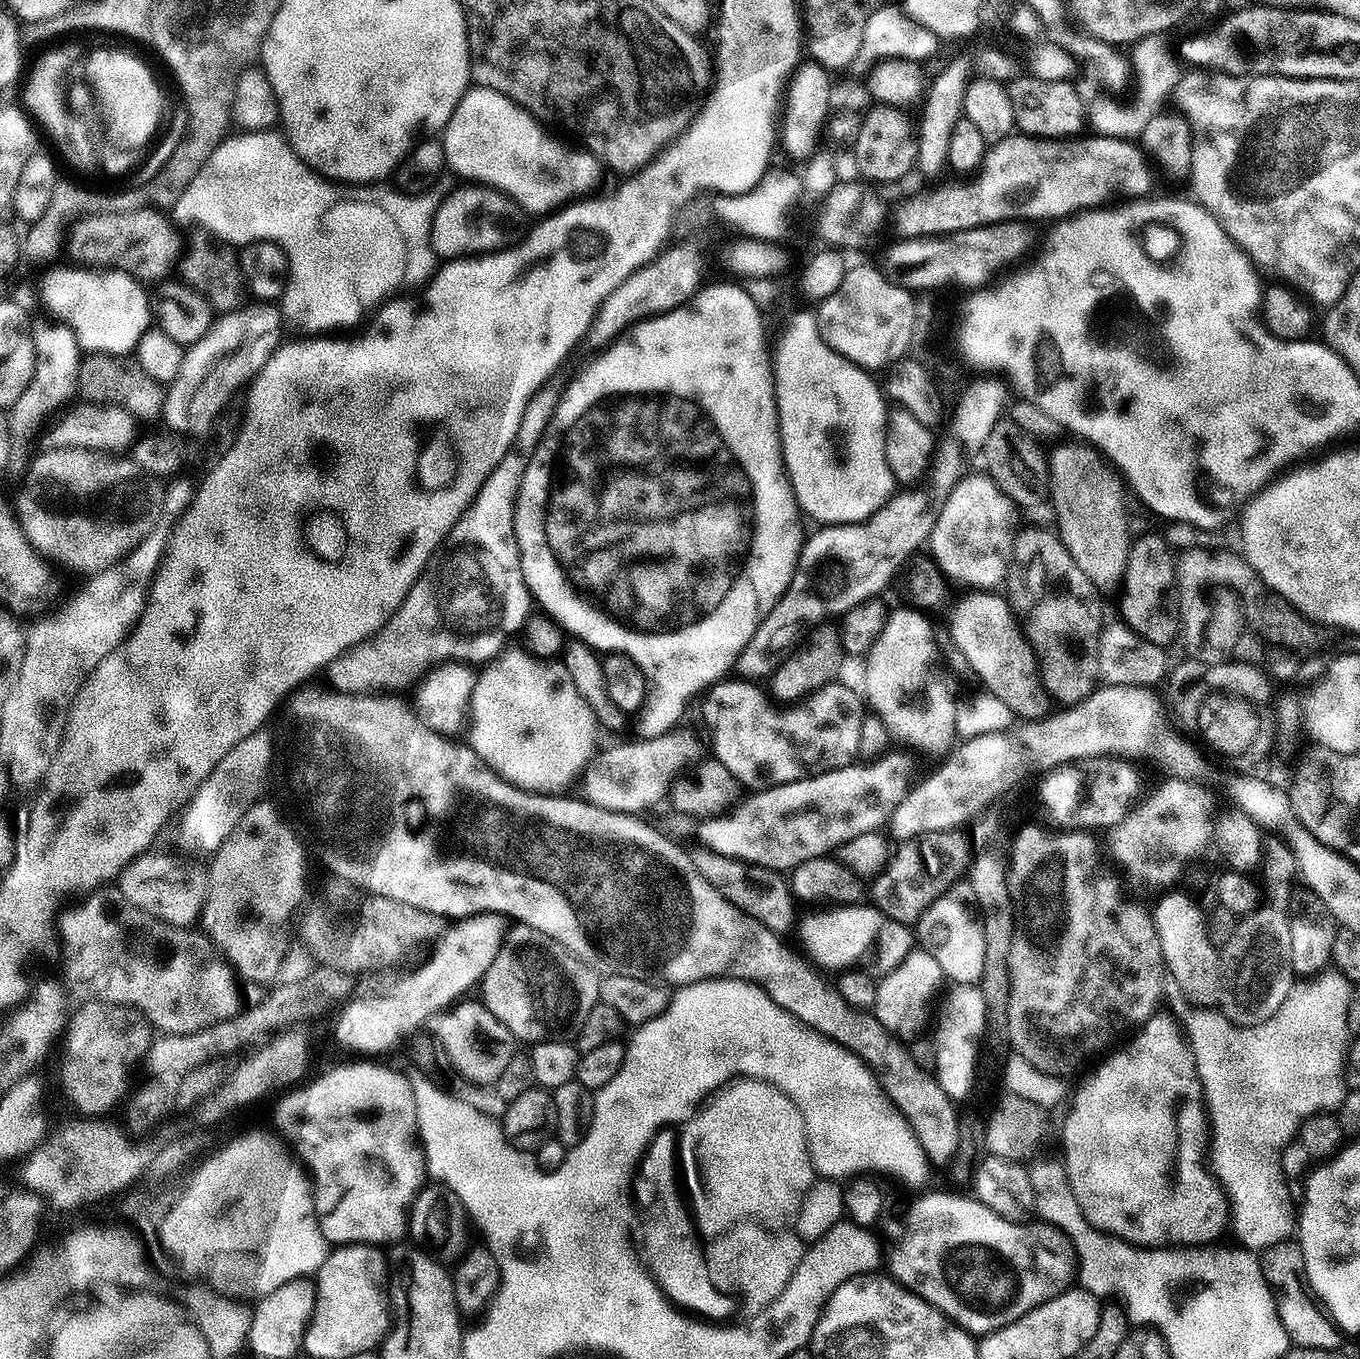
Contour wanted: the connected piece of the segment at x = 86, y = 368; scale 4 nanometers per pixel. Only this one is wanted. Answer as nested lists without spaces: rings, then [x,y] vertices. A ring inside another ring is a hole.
[[[93,352],[85,355],[80,362],[80,372],[76,376],[78,392],[85,401],[93,404],[109,404],[126,410],[129,415],[140,420],[152,420],[161,415],[164,408],[165,389],[131,355],[115,356],[109,352]]]

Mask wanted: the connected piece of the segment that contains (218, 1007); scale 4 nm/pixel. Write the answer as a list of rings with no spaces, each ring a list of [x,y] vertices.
[[[93,890],[81,899],[84,901],[73,912],[59,913],[58,940],[62,952],[64,948],[63,983],[70,992],[72,987],[73,994],[80,996],[81,1001],[97,1000],[137,1008],[153,1029],[164,1034],[188,1035],[237,1013],[237,981],[229,965],[217,956],[211,943],[199,931],[176,928],[138,910],[138,906],[126,902],[119,894],[113,894],[108,900],[106,893]]]

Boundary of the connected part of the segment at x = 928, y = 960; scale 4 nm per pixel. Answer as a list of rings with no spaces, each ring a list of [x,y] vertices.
[[[913,950],[897,968],[885,972],[879,977],[874,1014],[878,1018],[878,1022],[882,1022],[882,1026],[886,1026],[888,1032],[902,1041],[911,1042],[923,1033],[920,1031],[927,1024],[929,1027],[930,1017],[934,1012],[934,1001],[945,984],[944,971],[942,966],[938,966],[934,954],[923,950]]]

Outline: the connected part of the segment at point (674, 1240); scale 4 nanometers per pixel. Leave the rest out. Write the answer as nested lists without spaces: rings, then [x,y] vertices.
[[[665,1126],[652,1135],[648,1149],[636,1166],[630,1195],[638,1209],[634,1244],[648,1275],[656,1281],[660,1291],[677,1308],[693,1317],[708,1322],[727,1321],[724,1319],[738,1308],[738,1304],[729,1293],[718,1290],[718,1286],[710,1282],[704,1248],[697,1239],[698,1233],[678,1183],[678,1132],[675,1127]]]

